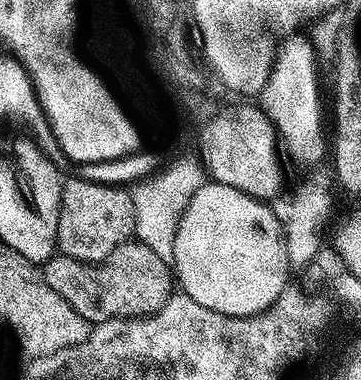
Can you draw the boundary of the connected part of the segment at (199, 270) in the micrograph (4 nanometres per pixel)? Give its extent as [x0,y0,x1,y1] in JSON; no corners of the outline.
[170,180,289,318]

